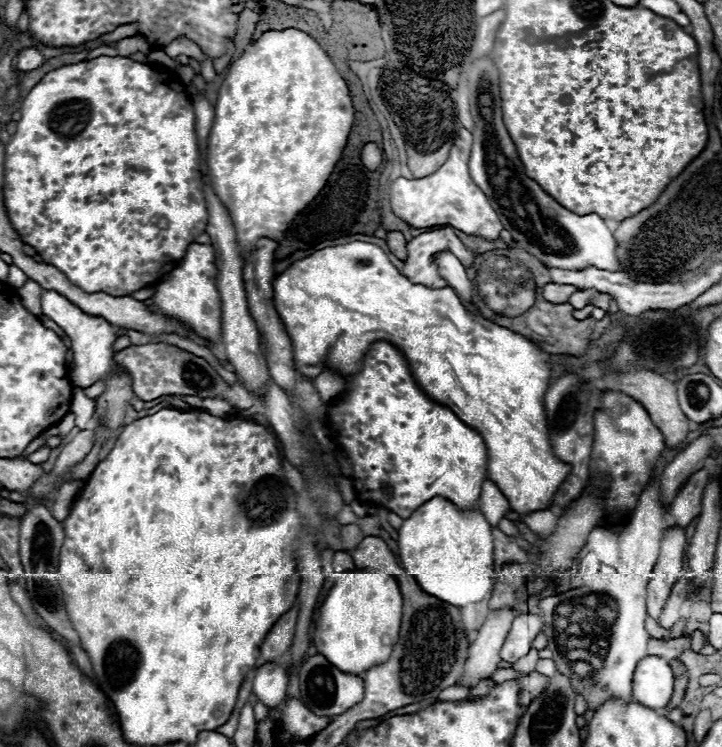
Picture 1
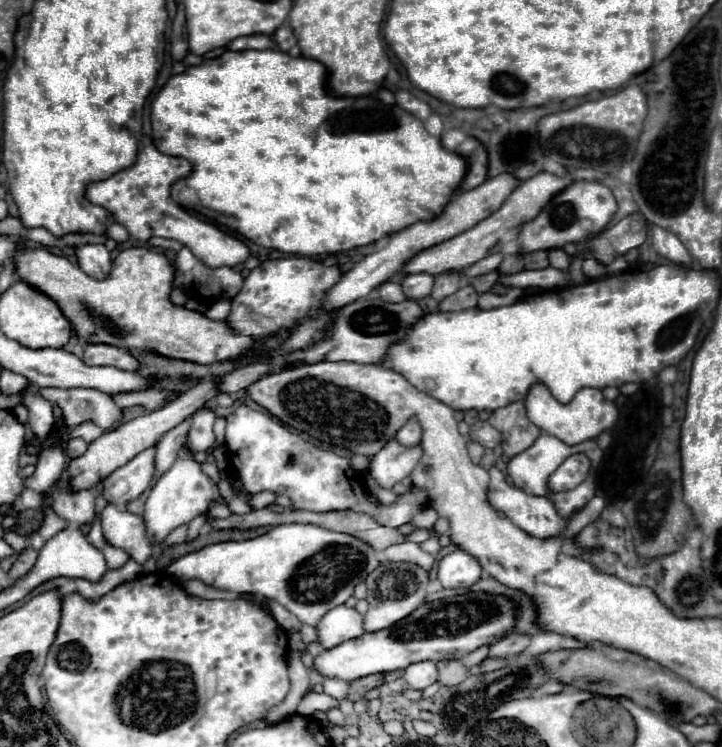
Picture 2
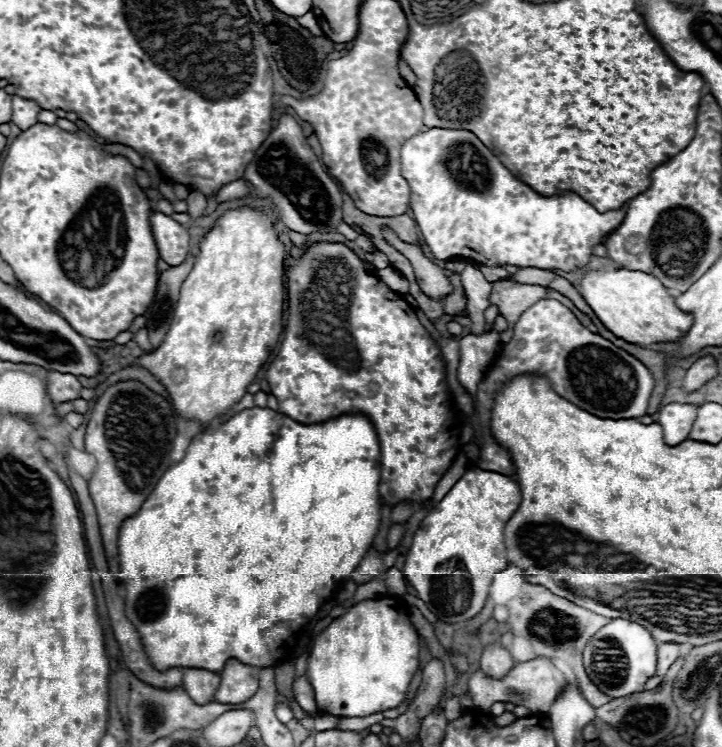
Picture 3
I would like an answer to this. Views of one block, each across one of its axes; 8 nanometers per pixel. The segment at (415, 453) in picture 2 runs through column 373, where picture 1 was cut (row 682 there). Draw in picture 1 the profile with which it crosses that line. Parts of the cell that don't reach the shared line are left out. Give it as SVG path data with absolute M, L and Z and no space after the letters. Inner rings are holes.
M510 608L492 610L488 614L486 622L478 628L476 640L468 648L466 674L458 684L472 688L480 680L492 676L492 672L500 662L500 648L506 640L506 634L512 628L512 620L514 620L514 612Z

